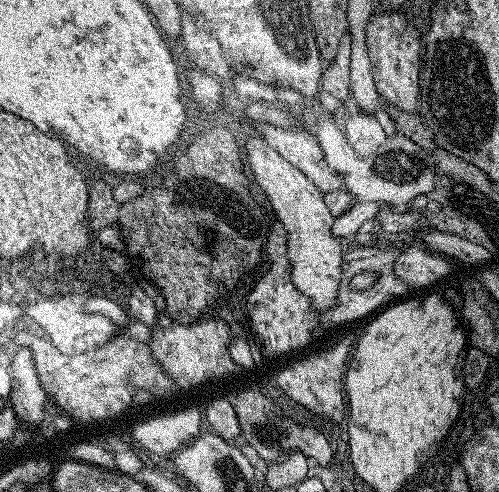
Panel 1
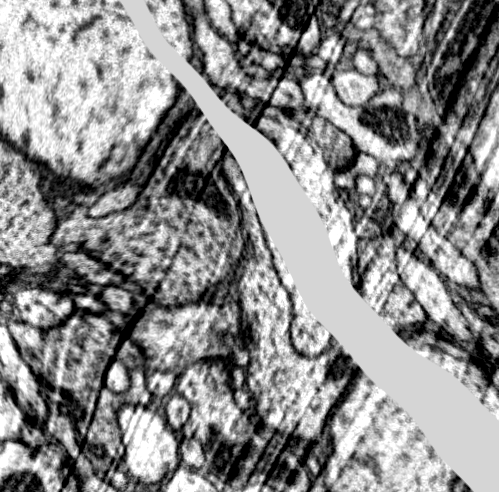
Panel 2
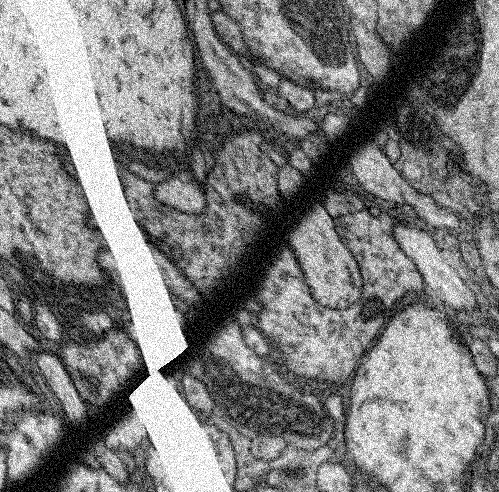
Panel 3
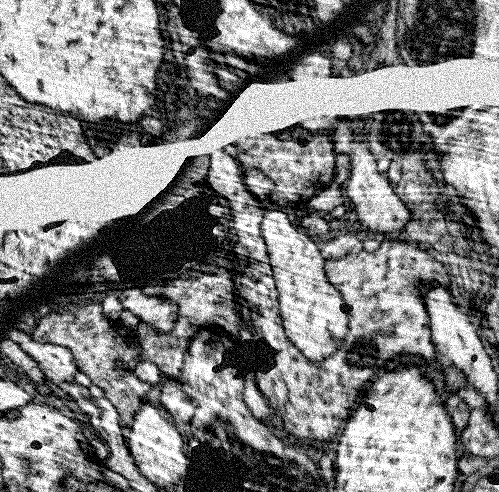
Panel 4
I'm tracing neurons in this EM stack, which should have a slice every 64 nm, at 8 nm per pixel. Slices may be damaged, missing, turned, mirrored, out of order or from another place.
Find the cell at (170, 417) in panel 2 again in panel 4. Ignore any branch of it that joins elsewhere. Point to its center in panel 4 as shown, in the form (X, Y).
(177, 404)

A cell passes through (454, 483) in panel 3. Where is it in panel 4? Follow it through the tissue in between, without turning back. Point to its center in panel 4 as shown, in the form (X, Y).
(394, 467)

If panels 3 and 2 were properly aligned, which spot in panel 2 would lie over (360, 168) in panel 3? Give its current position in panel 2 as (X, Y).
(390, 199)

